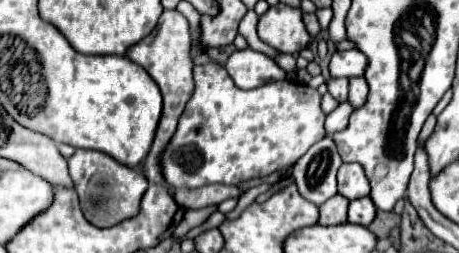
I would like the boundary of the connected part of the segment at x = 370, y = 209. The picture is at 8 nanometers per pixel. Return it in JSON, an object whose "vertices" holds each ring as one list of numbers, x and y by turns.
{"vertices":[[362,197,362,199,350,201,350,209,348,209,348,221,350,223,370,225,374,215,376,215,376,207,374,207,370,197]]}

